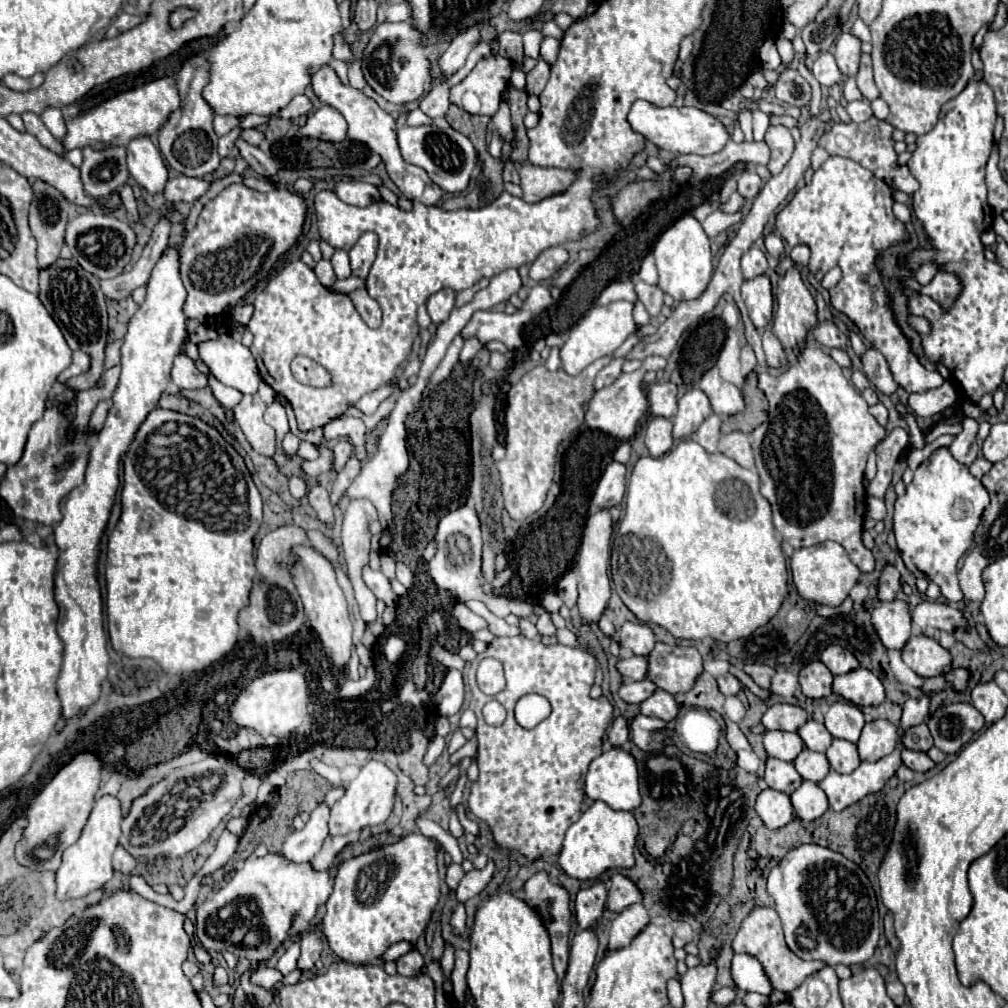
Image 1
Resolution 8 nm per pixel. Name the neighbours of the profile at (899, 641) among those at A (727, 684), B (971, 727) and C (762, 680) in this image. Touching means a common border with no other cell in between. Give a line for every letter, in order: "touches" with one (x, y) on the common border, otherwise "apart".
A: apart
B: apart
C: apart

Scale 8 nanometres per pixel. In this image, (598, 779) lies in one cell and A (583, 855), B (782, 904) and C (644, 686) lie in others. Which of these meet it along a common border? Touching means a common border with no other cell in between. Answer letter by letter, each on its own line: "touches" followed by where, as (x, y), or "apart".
A: touches (610, 807)
B: apart
C: apart

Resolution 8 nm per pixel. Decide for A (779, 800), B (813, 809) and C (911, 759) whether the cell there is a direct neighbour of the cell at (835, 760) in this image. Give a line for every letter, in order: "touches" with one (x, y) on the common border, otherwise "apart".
A: apart
B: apart
C: apart

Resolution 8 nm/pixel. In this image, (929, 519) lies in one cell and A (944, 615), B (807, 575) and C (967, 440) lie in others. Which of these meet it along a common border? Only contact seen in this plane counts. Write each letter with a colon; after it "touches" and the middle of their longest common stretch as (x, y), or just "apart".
A: touches (949, 602)
B: apart
C: touches (956, 459)

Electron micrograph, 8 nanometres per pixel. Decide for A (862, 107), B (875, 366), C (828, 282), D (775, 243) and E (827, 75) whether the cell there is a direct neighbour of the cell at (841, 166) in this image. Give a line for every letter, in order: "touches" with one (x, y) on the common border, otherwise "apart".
A: apart
B: touches (886, 363)
C: touches (840, 278)
D: touches (780, 237)
E: apart

